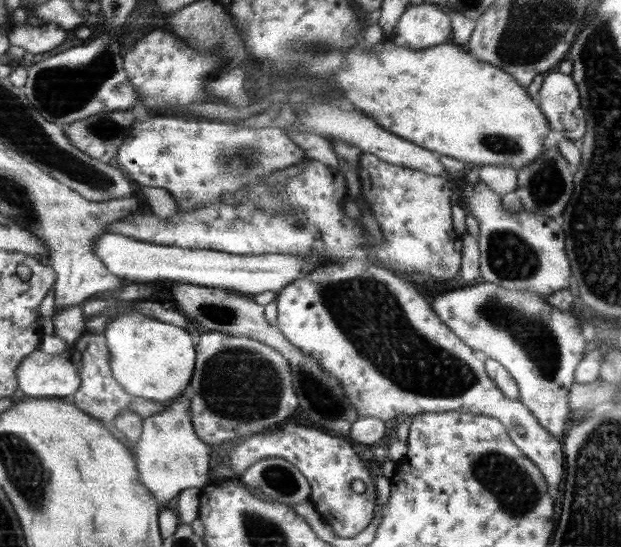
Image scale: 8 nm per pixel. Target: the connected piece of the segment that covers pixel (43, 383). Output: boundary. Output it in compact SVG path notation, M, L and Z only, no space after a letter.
M33 350L16 368L20 390L28 397L71 399L81 381L72 364L71 353L46 354Z

